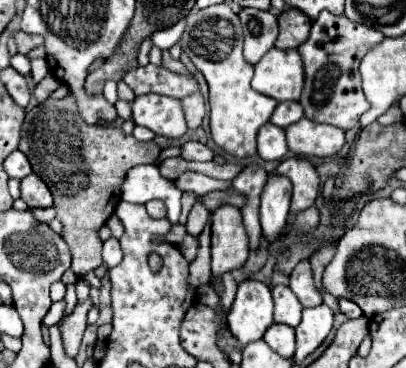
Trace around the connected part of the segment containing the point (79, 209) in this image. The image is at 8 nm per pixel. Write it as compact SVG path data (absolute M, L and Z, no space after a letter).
M70 92L60 100L48 98L38 108L26 112L18 150L26 154L32 170L48 184L54 196L58 220L64 224L62 238L72 252L74 274L86 274L102 266L102 240L98 238L98 230L120 202L120 188L128 170L138 164L154 164L160 146L154 140L138 142L116 124L84 122L76 96Z

